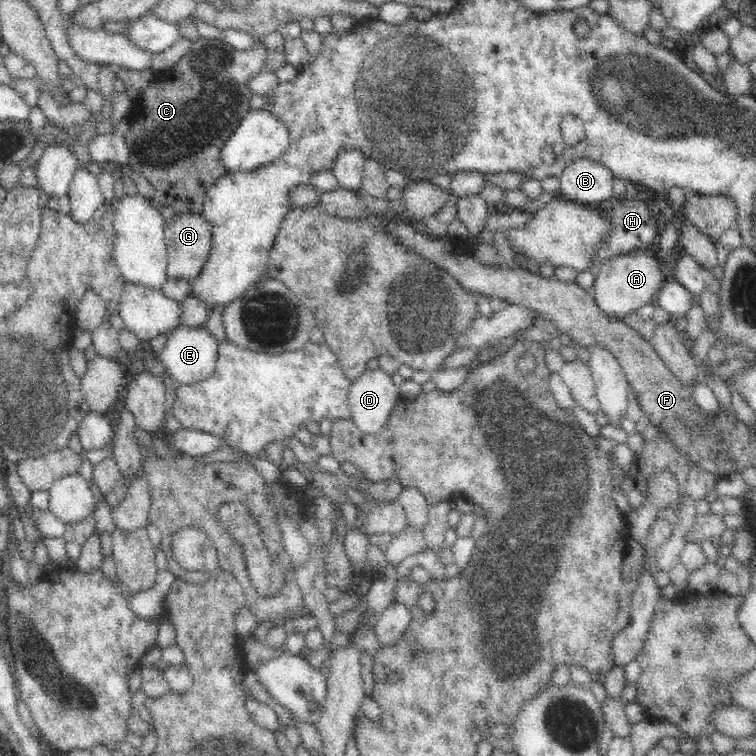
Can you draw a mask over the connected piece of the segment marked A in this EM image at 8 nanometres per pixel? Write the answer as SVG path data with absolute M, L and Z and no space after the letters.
M650 249L634 250L624 256L606 262L595 276L592 294L598 308L611 317L622 319L637 311L641 306L652 303L667 278L659 260L650 253Z

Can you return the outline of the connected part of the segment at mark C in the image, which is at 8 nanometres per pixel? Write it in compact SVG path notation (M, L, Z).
M200 38L188 51L188 55L185 54L181 60L172 68L164 70L158 73L158 82L154 86L150 86L150 90L144 94L144 100L142 100L142 110L134 110L131 108L130 115L132 119L131 131L125 135L126 145L128 145L128 150L130 150L130 165L135 169L140 171L140 174L150 182L152 188L154 189L154 194L152 197L154 202L158 205L168 205L170 208L177 213L196 213L201 214L201 210L204 204L204 197L206 196L207 190L220 178L228 175L229 172L226 170L226 165L223 164L222 159L220 159L220 154L222 148L228 138L234 134L234 129L238 126L239 122L242 121L249 114L251 110L251 102L253 97L252 90L250 89L250 80L258 73L267 70L266 62L268 60L268 48L264 46L261 42L256 44L254 48L248 48L248 50L236 50L229 43L226 43L221 38L214 39L202 39Z

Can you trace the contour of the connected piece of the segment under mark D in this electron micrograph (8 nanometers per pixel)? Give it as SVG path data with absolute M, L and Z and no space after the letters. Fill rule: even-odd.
M369 368L351 381L347 392L349 418L364 434L375 433L386 419L401 394L385 370Z

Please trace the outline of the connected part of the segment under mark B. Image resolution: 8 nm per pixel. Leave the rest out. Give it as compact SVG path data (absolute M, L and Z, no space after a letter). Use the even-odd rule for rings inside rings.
M578 157L560 174L559 192L566 199L594 204L612 199L613 174L602 163L588 157Z

